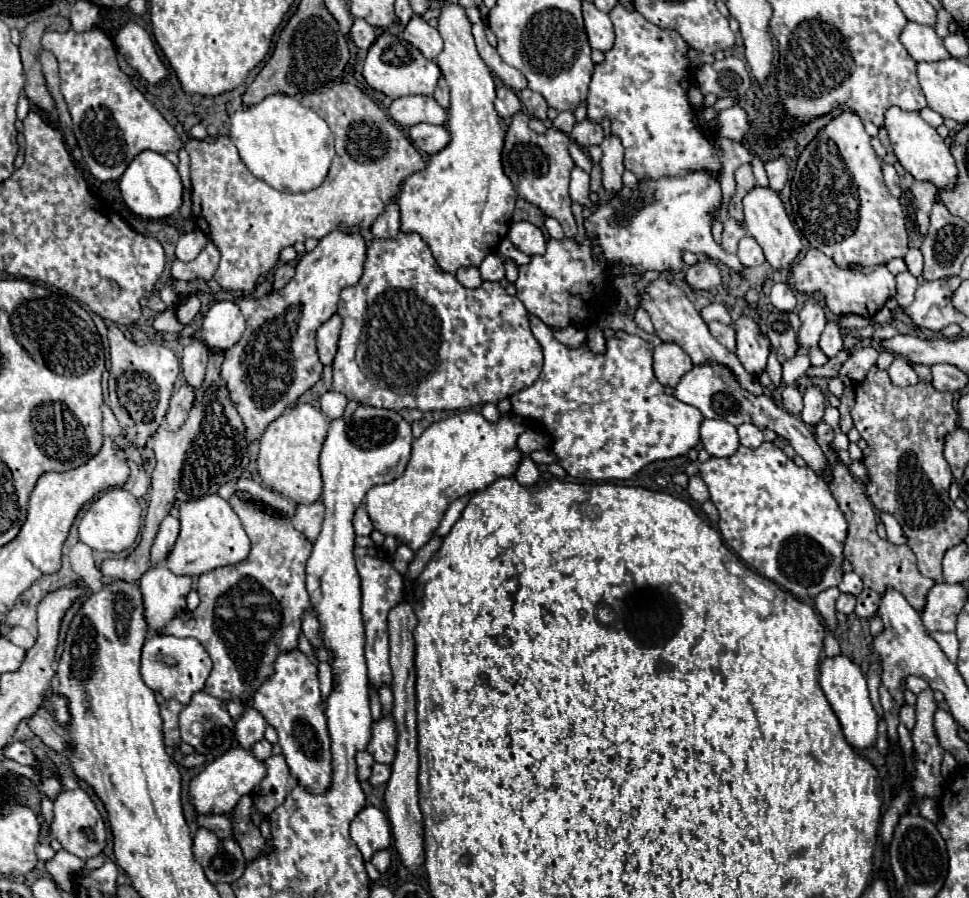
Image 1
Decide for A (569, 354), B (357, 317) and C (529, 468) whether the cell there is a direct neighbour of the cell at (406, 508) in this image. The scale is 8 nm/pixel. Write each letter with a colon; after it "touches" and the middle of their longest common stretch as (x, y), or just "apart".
A: touches (518, 416)
B: touches (469, 409)
C: touches (517, 465)

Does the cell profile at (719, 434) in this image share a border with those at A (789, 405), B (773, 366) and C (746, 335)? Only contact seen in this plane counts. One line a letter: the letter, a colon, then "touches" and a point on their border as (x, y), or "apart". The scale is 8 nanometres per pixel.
A: apart
B: apart
C: apart

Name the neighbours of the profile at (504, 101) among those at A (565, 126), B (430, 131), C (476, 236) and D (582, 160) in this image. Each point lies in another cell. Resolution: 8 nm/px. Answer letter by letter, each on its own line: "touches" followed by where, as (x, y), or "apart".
A: apart
B: apart
C: touches (494, 100)
D: apart

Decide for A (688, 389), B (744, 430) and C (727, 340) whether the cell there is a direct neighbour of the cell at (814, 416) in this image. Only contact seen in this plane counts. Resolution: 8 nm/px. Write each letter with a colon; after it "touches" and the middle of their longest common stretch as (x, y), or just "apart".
A: touches (805, 422)
B: apart
C: apart

